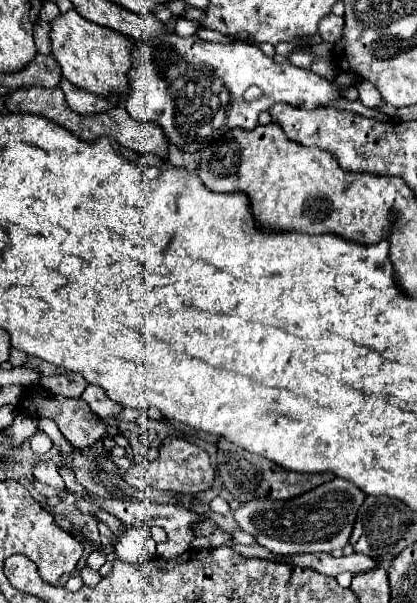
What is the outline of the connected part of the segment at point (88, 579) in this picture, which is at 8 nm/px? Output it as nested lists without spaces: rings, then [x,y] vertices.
[[[87,565],[79,571],[79,575],[81,575],[81,579],[83,579],[83,585],[87,585],[87,587],[91,587],[91,585],[97,585],[99,581],[101,581],[101,575],[97,573],[97,571],[93,571],[93,569],[89,569]]]

